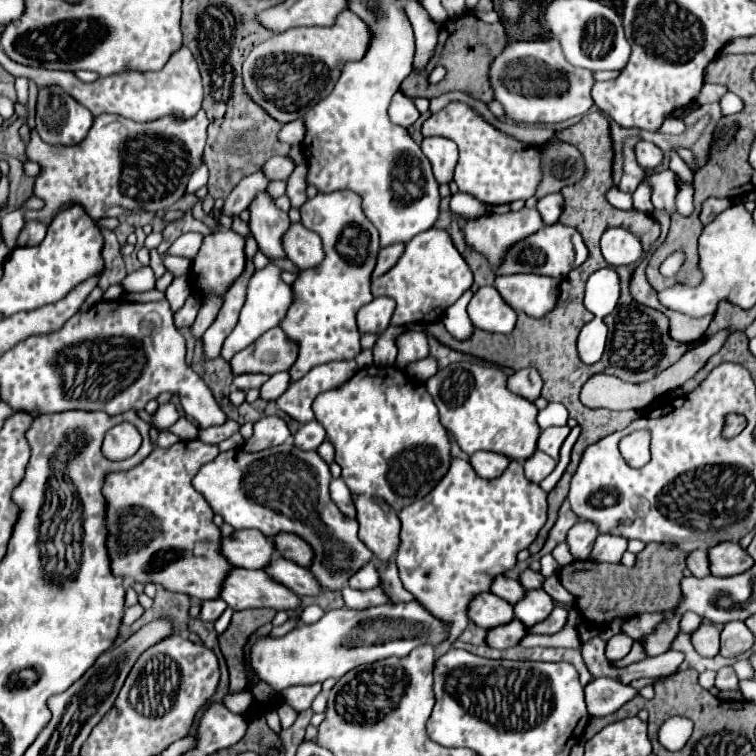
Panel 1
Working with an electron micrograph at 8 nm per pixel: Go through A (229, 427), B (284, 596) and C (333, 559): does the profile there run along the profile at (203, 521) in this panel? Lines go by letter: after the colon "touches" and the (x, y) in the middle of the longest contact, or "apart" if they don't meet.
A: touches (206, 442)
B: touches (221, 582)
C: touches (197, 490)

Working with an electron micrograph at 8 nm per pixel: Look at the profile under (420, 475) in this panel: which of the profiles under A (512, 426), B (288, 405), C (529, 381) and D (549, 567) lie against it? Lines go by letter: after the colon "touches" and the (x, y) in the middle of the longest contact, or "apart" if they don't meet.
A: touches (436, 406)
B: touches (331, 391)
C: apart
D: apart

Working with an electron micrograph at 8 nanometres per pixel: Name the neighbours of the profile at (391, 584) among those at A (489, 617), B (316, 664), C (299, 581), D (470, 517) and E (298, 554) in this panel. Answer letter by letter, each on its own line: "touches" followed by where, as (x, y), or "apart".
A: apart
B: touches (401, 601)
C: apart
D: touches (401, 582)
E: apart

